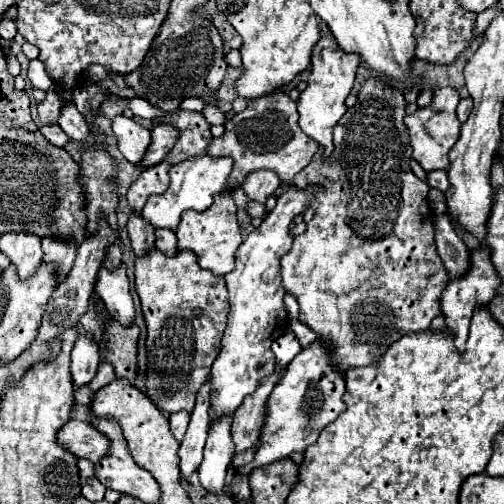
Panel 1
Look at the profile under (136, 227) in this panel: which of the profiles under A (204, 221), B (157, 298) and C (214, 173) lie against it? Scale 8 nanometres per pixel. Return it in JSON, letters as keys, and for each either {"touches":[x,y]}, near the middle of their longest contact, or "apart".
{"A":"apart","B":{"touches":[146,253]},"C":{"touches":[146,221]}}

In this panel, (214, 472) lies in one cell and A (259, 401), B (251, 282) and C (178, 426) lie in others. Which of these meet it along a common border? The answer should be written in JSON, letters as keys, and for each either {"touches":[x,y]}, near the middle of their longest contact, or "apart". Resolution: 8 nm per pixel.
{"A":{"touches":[231,437]},"B":{"touches":[221,418]},"C":"apart"}

